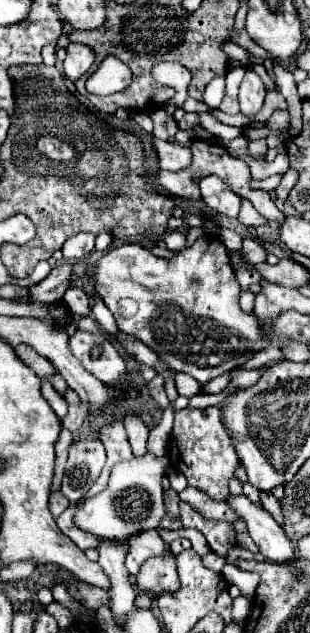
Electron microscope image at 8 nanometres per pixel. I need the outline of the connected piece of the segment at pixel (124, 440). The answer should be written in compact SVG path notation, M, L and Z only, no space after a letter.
M116 420L108 426L104 426L100 430L100 440L104 442L106 446L106 454L108 454L108 460L106 460L106 466L100 474L100 478L94 482L94 488L86 494L86 496L92 496L92 494L98 494L104 490L104 486L108 484L108 476L110 476L110 470L116 462L122 462L122 460L130 460L132 458L132 448L130 448L130 442L128 442L128 436L126 436L126 430L124 430L124 424L122 420Z

